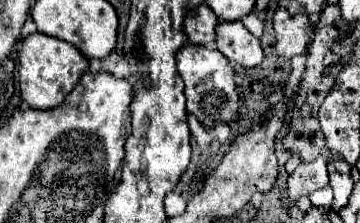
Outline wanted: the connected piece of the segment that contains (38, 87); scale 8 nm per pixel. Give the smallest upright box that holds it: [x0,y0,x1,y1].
[18,32,88,110]

